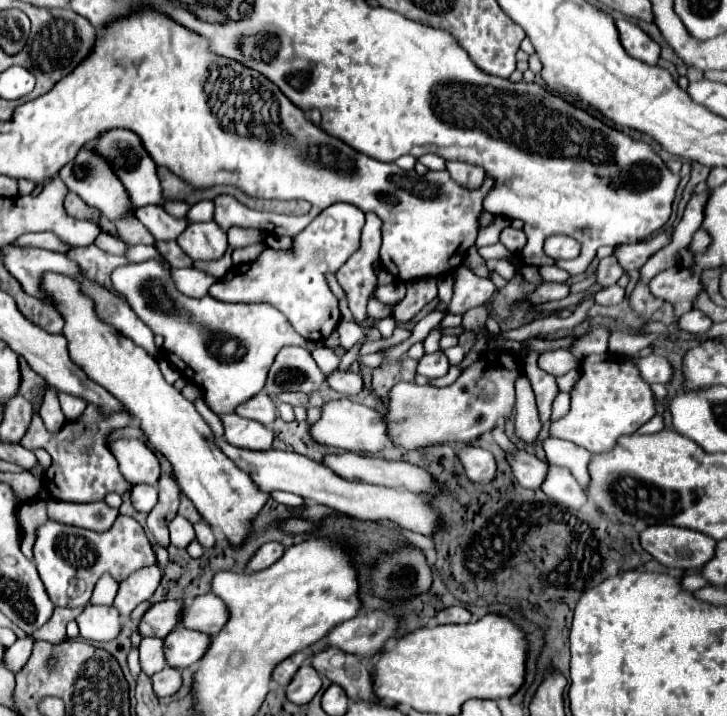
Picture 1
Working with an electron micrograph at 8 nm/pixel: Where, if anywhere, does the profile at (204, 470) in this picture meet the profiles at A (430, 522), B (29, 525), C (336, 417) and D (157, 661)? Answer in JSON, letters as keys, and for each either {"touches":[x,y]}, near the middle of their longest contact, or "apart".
{"A":{"touches":[240,468]},"B":"apart","C":"apart","D":"apart"}

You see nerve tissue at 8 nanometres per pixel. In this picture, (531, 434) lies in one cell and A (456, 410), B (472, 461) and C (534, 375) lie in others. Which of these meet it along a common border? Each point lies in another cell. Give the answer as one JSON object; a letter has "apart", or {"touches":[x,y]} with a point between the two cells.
{"A":{"touches":[515,393]},"B":"apart","C":{"touches":[535,398]}}

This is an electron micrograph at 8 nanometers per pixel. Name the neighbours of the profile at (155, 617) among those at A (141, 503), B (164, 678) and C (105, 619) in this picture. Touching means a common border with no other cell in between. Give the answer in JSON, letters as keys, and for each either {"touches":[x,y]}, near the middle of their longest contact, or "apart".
{"A":"apart","B":"apart","C":"apart"}

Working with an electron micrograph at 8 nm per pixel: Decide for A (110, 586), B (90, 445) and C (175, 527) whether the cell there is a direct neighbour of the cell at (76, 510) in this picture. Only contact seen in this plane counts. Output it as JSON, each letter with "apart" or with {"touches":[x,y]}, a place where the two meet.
{"A":"apart","B":{"touches":[75,502]},"C":"apart"}

